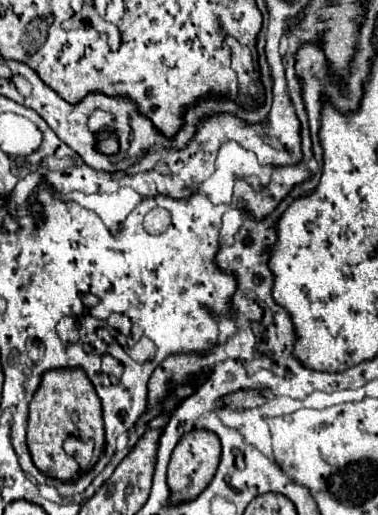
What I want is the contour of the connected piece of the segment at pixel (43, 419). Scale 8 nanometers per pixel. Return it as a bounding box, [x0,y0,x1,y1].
[28,367,104,481]

